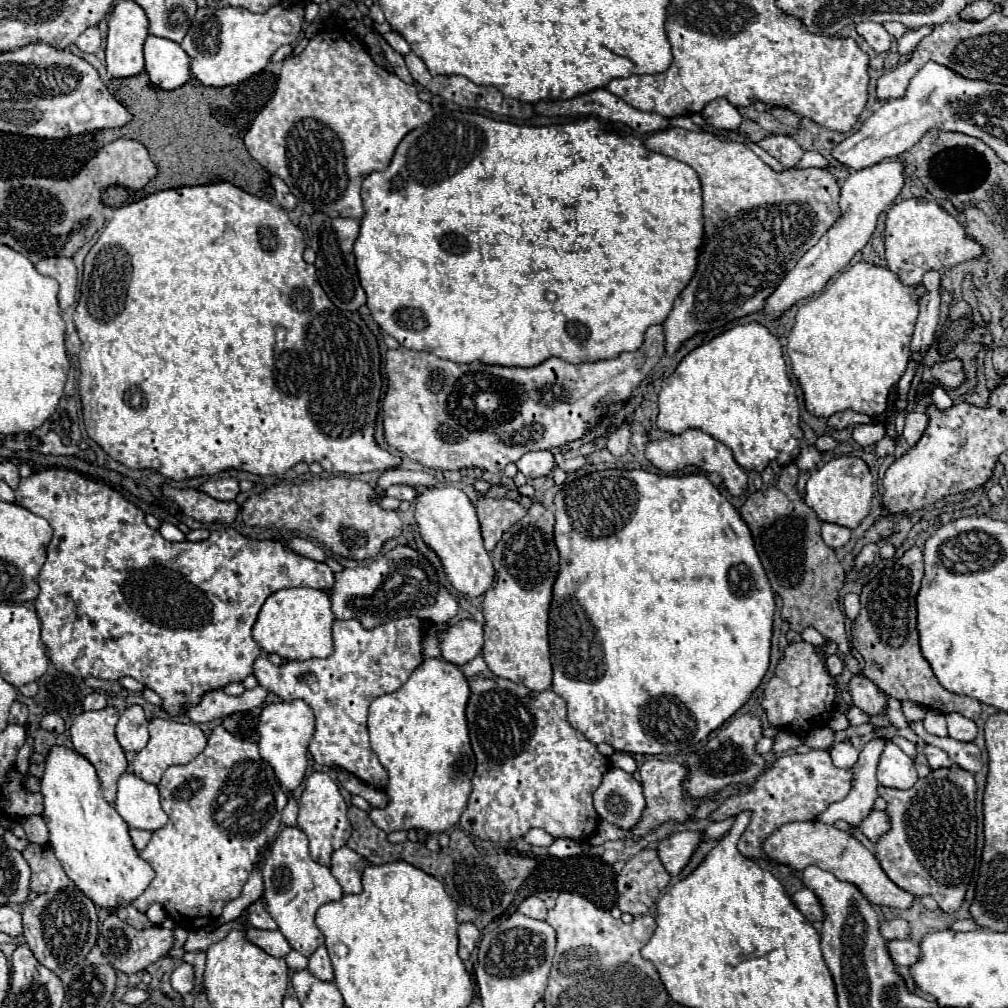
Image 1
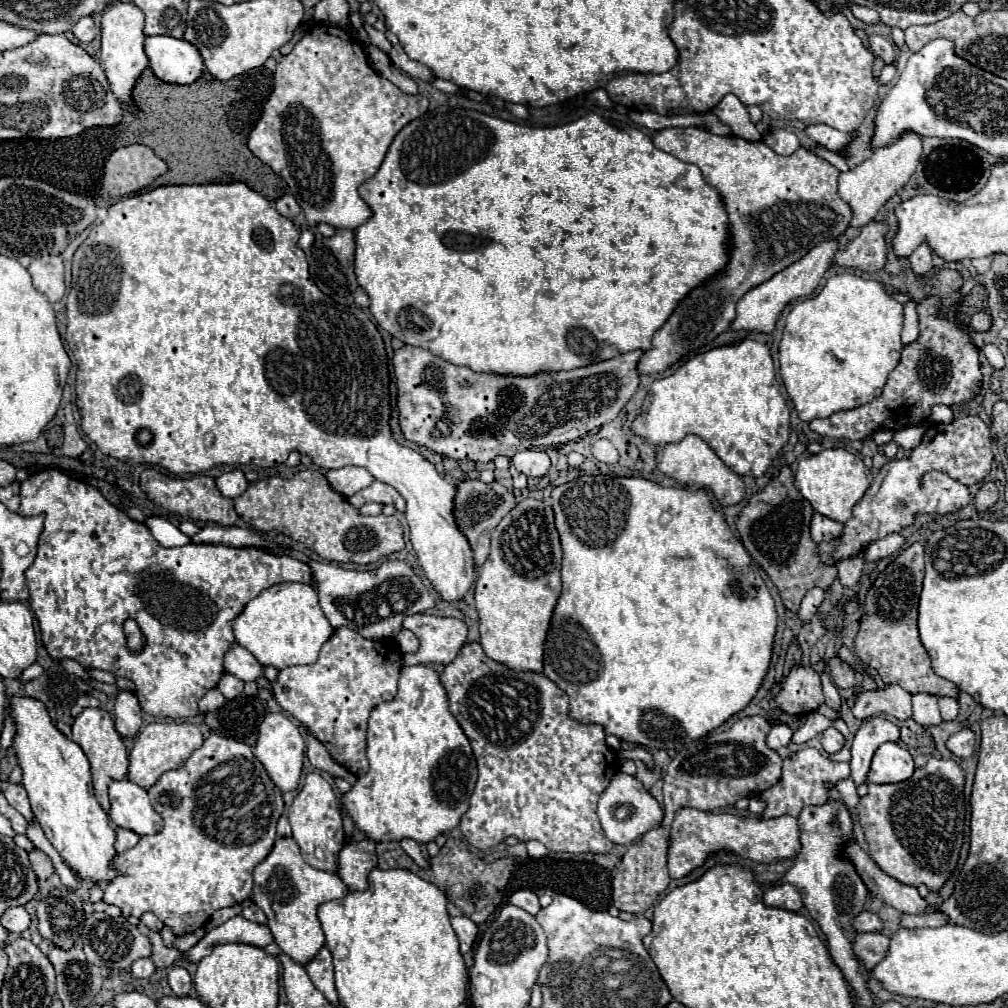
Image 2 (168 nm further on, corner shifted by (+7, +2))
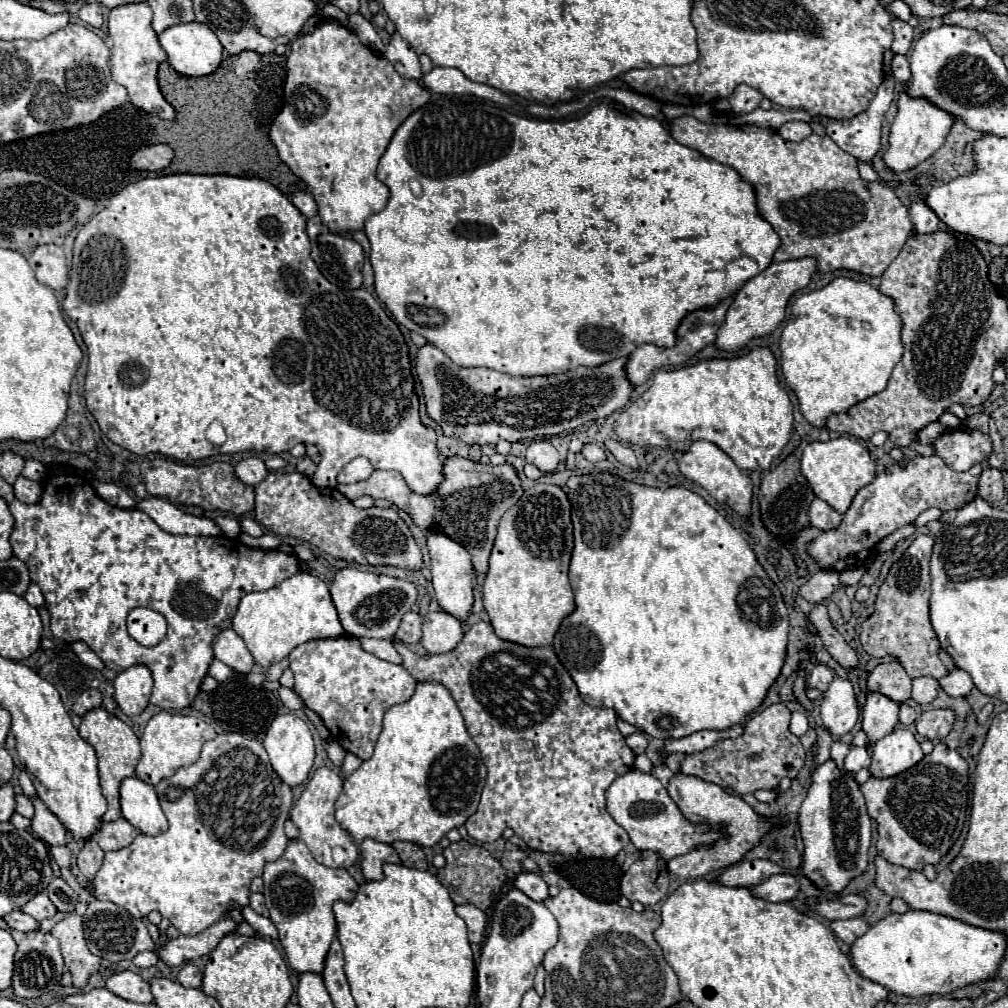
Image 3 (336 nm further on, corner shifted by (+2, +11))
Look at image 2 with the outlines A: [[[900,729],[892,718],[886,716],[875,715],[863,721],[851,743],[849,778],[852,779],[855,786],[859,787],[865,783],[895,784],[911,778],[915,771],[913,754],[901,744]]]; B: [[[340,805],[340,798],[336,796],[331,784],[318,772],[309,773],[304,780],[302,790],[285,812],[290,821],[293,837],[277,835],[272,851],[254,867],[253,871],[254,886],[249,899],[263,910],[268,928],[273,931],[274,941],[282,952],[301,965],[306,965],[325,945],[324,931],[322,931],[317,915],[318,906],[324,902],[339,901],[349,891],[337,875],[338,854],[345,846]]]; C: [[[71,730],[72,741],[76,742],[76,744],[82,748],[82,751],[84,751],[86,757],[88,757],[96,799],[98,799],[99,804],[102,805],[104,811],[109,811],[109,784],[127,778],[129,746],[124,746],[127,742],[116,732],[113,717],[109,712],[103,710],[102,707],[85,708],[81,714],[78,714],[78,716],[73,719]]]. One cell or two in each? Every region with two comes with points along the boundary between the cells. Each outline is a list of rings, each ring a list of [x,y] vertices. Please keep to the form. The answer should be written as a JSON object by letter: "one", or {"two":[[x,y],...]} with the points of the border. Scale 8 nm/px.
{"A":{"two":[[900,744],[895,741],[886,741],[873,753],[867,772],[867,782]]},"B":{"two":[[293,836],[303,859],[307,863],[317,869],[336,873]]},"C":"one"}

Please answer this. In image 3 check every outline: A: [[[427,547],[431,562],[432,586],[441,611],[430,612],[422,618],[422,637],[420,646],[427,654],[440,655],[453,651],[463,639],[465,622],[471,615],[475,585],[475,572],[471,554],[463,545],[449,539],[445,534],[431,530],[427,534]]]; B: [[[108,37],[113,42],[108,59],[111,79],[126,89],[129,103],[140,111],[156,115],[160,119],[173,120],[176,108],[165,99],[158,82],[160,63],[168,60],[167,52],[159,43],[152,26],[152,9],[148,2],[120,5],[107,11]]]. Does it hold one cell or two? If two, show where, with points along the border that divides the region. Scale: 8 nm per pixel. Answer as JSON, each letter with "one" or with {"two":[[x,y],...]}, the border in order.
{"A":{"two":[[441,610],[449,612],[464,625]]},"B":"one"}

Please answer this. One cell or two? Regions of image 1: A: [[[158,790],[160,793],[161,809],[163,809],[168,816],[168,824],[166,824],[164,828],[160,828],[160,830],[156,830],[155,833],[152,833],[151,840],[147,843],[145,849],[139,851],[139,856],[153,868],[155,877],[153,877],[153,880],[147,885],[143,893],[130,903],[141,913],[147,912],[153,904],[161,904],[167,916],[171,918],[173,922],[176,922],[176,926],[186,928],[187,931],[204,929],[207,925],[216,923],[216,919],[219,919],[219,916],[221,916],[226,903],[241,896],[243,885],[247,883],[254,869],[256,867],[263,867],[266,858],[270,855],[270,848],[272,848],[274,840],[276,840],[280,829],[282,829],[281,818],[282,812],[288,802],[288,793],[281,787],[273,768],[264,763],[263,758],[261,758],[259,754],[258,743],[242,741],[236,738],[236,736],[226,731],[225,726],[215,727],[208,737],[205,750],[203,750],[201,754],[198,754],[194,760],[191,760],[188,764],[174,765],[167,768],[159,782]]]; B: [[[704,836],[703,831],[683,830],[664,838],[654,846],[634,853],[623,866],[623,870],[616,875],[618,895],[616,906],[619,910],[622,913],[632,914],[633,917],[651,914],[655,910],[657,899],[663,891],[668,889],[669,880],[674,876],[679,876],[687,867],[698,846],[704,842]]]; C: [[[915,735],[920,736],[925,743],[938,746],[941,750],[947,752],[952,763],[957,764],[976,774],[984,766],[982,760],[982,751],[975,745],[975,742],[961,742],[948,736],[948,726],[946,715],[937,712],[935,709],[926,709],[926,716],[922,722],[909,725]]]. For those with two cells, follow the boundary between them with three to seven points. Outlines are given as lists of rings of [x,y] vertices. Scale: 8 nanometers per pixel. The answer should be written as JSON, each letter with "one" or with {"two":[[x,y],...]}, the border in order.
{"A":"one","B":{"two":[[655,845],[658,857],[671,877]]},"C":{"two":[[922,722],[922,726],[929,733],[947,736]]}}

